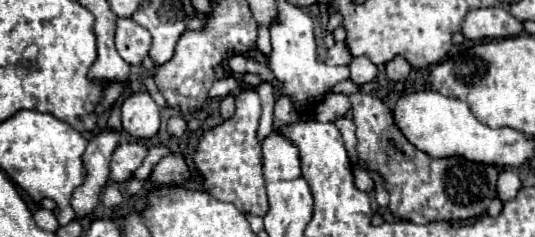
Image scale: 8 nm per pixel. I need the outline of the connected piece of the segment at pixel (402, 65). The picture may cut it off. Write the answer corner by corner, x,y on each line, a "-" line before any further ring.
396,56
394,60
390,60
390,62
386,64
386,78
392,80
392,82
406,80
408,74
410,74
410,70
412,70
412,66
408,64
408,60
402,58
402,56

